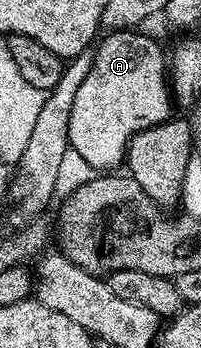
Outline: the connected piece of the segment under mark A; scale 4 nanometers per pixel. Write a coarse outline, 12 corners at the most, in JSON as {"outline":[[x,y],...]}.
{"outline":[[136,29],[96,43],[69,144],[116,171],[168,122],[166,51]]}

